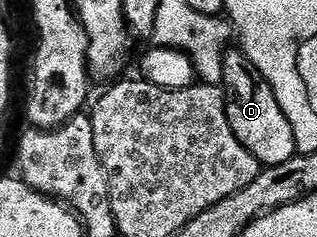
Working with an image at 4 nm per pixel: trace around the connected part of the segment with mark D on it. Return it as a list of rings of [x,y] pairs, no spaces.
[[[237,47],[228,48],[222,63],[222,88],[225,90],[225,114],[235,137],[258,162],[269,168],[296,156],[297,144],[290,120],[283,114],[271,85],[250,59]]]

